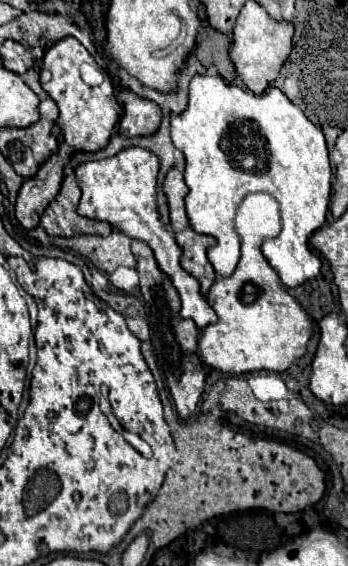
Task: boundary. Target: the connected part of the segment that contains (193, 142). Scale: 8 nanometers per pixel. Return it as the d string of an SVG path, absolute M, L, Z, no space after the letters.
M195 74L189 82L187 108L181 114L171 116L171 140L187 160L185 184L189 186L189 194L185 198L185 208L189 224L195 232L213 236L217 240L217 244L207 250L207 258L217 274L231 276L241 256L239 236L233 226L241 200L253 192L267 192L279 202L281 212L279 236L265 240L267 262L287 288L295 288L309 278L319 276L321 260L309 248L309 236L323 226L331 196L331 166L327 146L323 132L279 88L271 86L263 94L253 94L251 90L223 82L221 76Z

